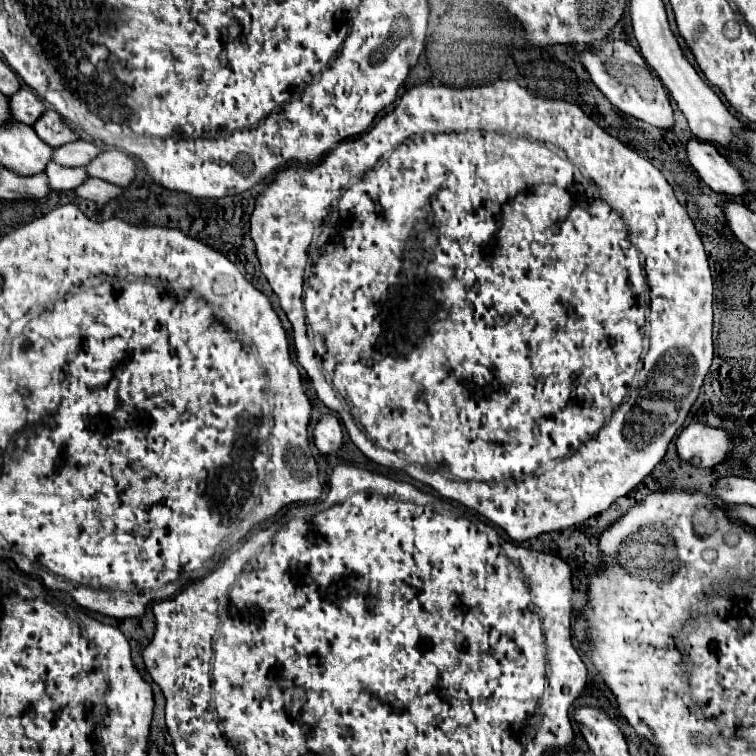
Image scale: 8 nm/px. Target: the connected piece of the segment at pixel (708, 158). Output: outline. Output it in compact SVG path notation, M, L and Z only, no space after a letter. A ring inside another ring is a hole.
M698 138L686 140L686 156L698 176L714 190L726 196L740 196L746 194L744 178L740 172L726 162L726 158L708 142Z

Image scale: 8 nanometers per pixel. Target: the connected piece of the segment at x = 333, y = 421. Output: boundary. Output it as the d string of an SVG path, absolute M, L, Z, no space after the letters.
M332 412L322 414L320 420L316 422L314 444L322 454L336 452L342 446L342 428L340 428L338 418Z

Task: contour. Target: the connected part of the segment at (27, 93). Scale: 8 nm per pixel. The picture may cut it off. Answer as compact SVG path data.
M20 88L16 94L10 96L12 118L28 126L32 126L36 122L36 116L40 116L40 112L46 112L46 108L48 106L42 100L38 100L38 96L28 88Z

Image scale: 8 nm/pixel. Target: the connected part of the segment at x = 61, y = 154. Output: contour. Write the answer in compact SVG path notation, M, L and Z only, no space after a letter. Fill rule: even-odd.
M74 140L70 144L54 148L52 160L62 166L86 166L88 160L92 160L98 152L100 152L98 146L94 146L86 140Z

